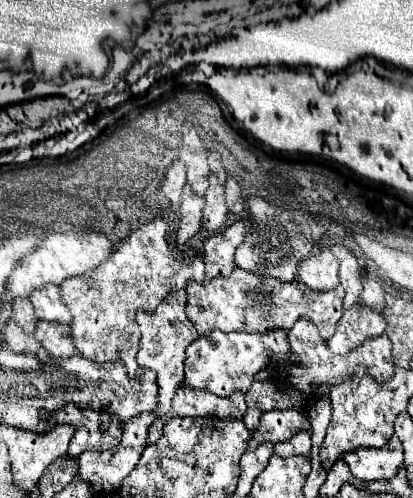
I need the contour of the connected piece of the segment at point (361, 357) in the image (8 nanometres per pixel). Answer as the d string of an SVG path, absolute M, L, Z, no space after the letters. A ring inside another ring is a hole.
M299 318L295 322L295 326L289 330L289 348L291 348L289 358L281 364L281 366L285 366L285 372L287 372L285 380L291 386L299 388L305 396L329 396L331 384L353 375L369 374L375 380L391 380L393 378L395 364L393 364L392 343L385 334L367 340L351 354L335 355L329 352L329 348L325 348L325 342L321 340L317 328L309 320Z

